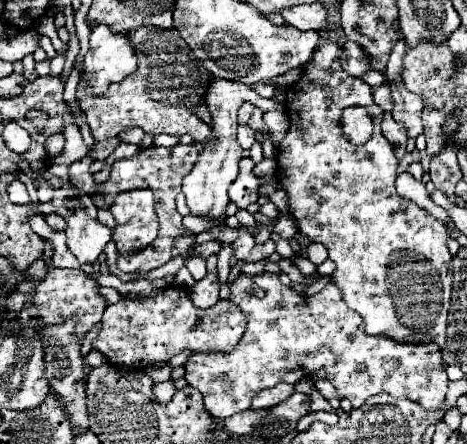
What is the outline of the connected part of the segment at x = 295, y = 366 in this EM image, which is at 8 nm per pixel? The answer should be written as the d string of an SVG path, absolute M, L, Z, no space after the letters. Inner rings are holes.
M239 274L231 286L231 300L247 316L247 330L239 344L231 352L195 352L185 364L185 380L203 394L203 404L213 418L229 418L251 406L251 398L265 388L273 388L279 382L297 384L303 378L311 378L317 370L325 370L325 380L337 390L337 398L351 400L353 408L361 408L369 396L387 392L391 396L409 398L423 408L441 408L447 394L447 372L443 370L441 348L435 342L429 344L403 344L389 336L367 336L363 332L363 320L347 308L343 294L335 284L327 284L315 296L301 296L289 286L281 284L277 274ZM253 288L249 296L245 290Z

